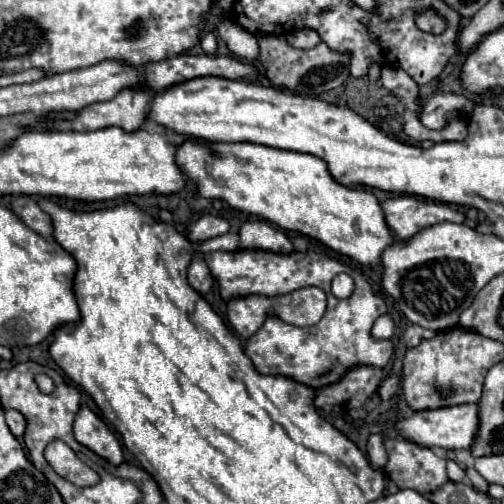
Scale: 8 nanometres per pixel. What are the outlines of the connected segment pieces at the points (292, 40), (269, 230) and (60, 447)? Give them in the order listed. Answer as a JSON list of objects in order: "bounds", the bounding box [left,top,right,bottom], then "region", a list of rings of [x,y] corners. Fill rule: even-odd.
[{"bounds":[287,30,321,48],"region":[[[297,30],[287,34],[287,42],[295,48],[315,48],[321,40],[315,30]]]},{"bounds":[239,220,293,254],"region":[[[265,220],[245,222],[239,230],[239,236],[241,236],[241,248],[261,248],[279,254],[293,252],[293,244],[287,238],[287,234]]]},{"bounds":[45,440,99,486],"region":[[[53,440],[47,444],[45,460],[59,476],[73,482],[75,486],[95,486],[99,482],[99,474],[85,462],[81,462],[77,454],[61,440]]]}]

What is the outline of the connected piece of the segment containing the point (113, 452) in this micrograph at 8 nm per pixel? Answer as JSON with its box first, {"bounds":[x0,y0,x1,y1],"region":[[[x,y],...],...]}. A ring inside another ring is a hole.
{"bounds":[73,406,123,466],"region":[[[87,406],[79,408],[75,422],[73,422],[73,434],[79,444],[83,444],[89,450],[93,450],[95,454],[107,458],[111,464],[117,466],[123,462],[123,452],[121,452],[119,440],[107,428],[107,424]]]}

